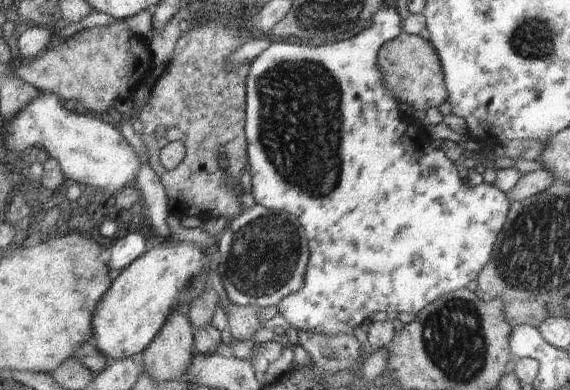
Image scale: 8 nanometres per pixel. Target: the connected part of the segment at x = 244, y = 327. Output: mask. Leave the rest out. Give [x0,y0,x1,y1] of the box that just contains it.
[227,303,277,341]

